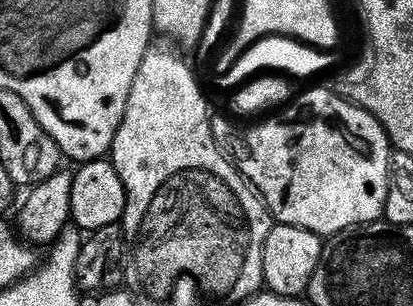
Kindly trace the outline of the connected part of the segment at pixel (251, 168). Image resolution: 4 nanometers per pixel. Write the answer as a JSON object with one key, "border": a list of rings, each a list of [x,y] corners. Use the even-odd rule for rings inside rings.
{"border":[[[340,91],[309,92],[309,96],[299,94],[297,104],[293,104],[293,112],[285,112],[281,120],[273,120],[273,124],[261,124],[261,128],[253,128],[253,132],[245,132],[245,136],[233,136],[233,157],[237,171],[253,185],[258,196],[265,201],[269,215],[278,224],[287,226],[303,226],[303,230],[311,230],[322,238],[332,237],[334,232],[341,232],[345,228],[353,228],[356,224],[372,224],[374,220],[382,219],[389,185],[389,153],[391,145],[389,135],[383,126],[366,108],[359,107],[352,99],[340,96]]]}

